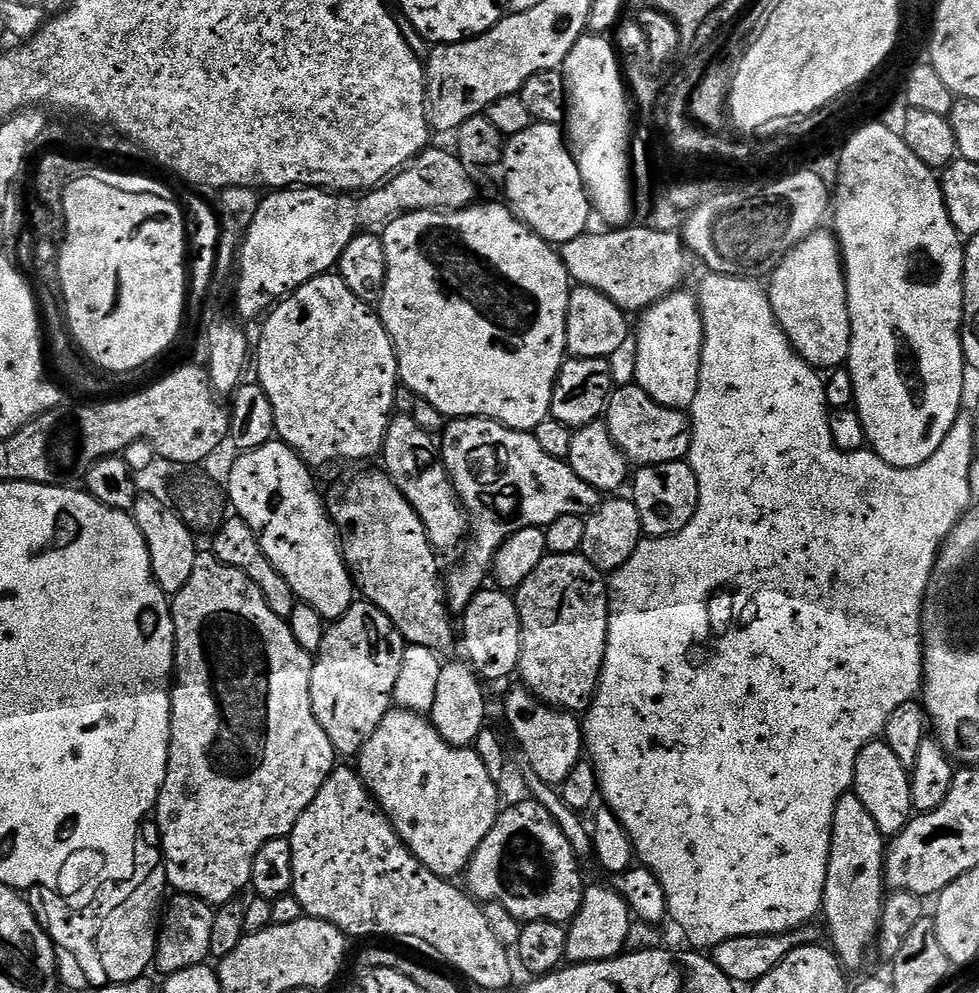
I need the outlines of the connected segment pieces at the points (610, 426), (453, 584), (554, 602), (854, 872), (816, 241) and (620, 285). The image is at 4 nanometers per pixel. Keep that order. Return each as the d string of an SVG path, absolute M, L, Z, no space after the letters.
M617 387L608 397L602 412L602 423L608 431L608 437L616 444L616 449L625 461L633 465L665 464L671 460L680 460L685 453L690 428L687 417L680 408L664 408L654 403L638 387Z
M479 418L449 419L443 425L442 432L444 437L440 440L438 456L456 500L470 517L470 536L472 532L472 541L468 544L464 561L448 572L448 604L456 614L460 614L477 592L485 587L484 579L489 579L493 555L512 533L520 528L543 529L563 515L587 517L601 504L602 496L594 486L582 482L582 478L578 478L563 459L551 456L532 432L516 432L496 420Z
M579 554L573 555L545 555L544 559L538 562L538 566L520 583L515 589L514 601L516 604L516 614L520 619L520 663L518 667L518 677L525 689L531 692L541 704L548 705L549 708L559 708L569 714L579 713L587 709L591 704L596 691L596 683L600 681L600 664L604 661L604 629L605 625L596 617L596 608L592 605L592 600L588 597L588 584L584 581L584 572L580 567L585 567L586 561Z
M845 794L836 804L830 825L830 851L824 871L824 896L820 912L828 927L828 940L832 952L845 969L856 968L864 960L872 934L877 933L882 918L882 877L886 855L885 837L876 828L866 808L854 794Z
M816 232L786 252L779 257L780 265L772 272L772 285L766 288L772 317L784 331L792 351L807 364L820 370L831 370L843 365L850 335L848 306L842 264L833 237L829 233L827 236L824 232Z
M620 226L615 230L604 230L608 232L593 231L566 242L558 252L563 271L565 268L576 279L577 285L600 292L628 314L639 313L669 292L679 289L686 257L681 237L675 231L632 227Z

